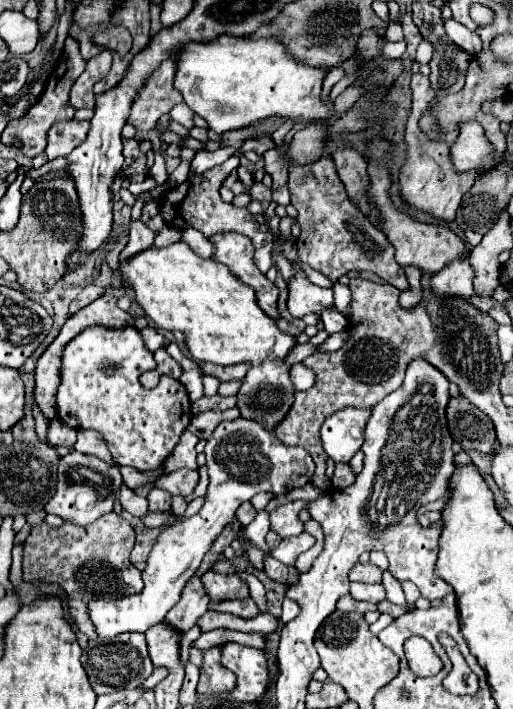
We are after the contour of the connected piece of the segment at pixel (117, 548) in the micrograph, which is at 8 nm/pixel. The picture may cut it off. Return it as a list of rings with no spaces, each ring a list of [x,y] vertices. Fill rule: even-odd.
[[[108,513],[88,527],[66,521],[62,527],[54,529],[40,523],[32,527],[32,533],[24,541],[24,579],[62,585],[70,597],[72,619],[88,639],[96,639],[96,629],[92,629],[92,621],[88,621],[88,601],[92,601],[92,597],[114,601],[134,593],[126,583],[126,579],[140,579],[140,571],[130,563],[134,543],[134,527],[116,513]]]

